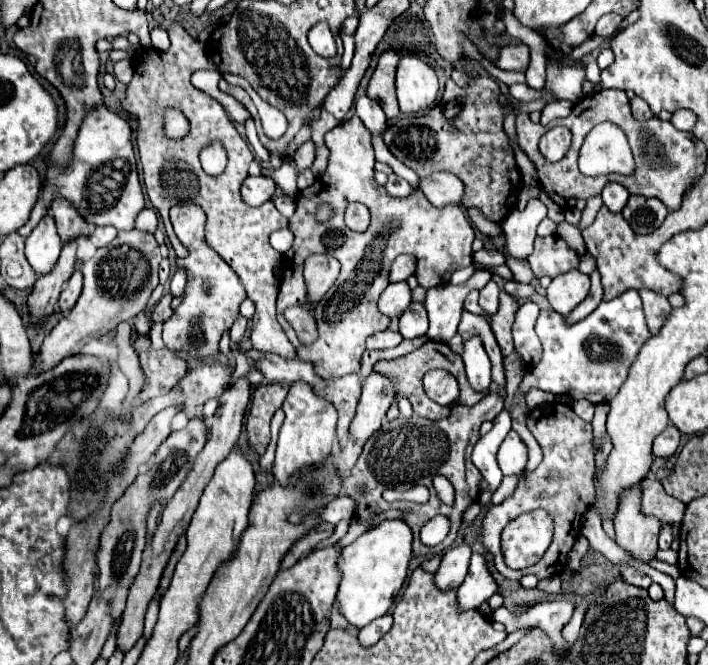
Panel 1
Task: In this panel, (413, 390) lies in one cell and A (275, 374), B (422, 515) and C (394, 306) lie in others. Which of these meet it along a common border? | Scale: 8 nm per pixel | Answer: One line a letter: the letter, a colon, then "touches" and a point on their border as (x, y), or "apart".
A: apart
B: touches (431, 419)
C: apart

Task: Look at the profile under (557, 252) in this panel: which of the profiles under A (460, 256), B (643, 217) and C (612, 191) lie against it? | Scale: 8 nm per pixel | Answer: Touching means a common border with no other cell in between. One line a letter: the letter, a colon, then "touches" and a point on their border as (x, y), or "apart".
A: apart
B: apart
C: apart

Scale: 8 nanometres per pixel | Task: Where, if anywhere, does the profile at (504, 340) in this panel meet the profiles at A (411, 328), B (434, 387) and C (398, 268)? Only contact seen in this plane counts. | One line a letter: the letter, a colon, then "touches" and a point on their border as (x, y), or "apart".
A: apart
B: apart
C: apart

